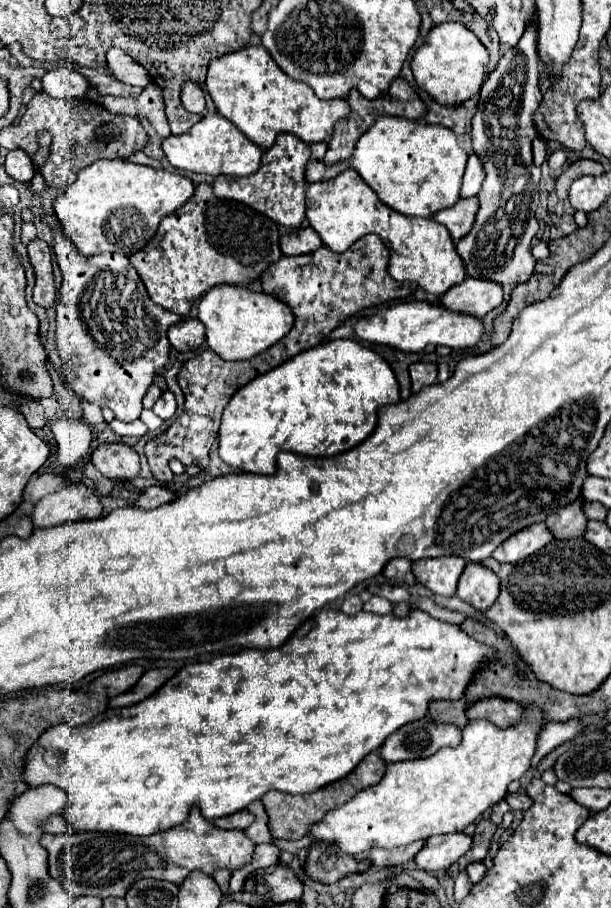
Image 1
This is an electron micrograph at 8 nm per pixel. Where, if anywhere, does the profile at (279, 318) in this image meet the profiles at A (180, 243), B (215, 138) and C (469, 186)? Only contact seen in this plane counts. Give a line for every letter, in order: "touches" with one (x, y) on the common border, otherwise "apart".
A: touches (222, 285)
B: apart
C: apart

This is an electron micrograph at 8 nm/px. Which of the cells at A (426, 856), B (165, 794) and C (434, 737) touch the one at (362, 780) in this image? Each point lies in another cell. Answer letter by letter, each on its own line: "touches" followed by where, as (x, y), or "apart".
A: apart
B: touches (321, 787)
C: touches (381, 758)

